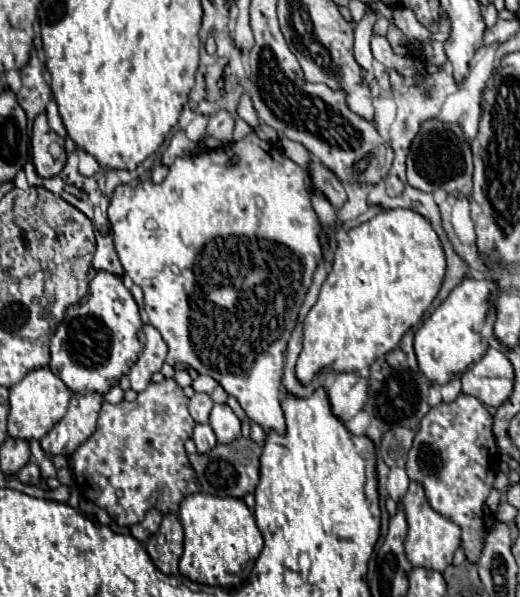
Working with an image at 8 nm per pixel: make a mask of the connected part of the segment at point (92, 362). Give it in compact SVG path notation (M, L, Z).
M98 272L90 282L88 300L70 306L64 324L60 324L52 336L50 370L60 376L74 394L106 394L130 372L136 356L140 356L140 348L144 348L142 328L138 304L122 284L122 278L110 272Z

